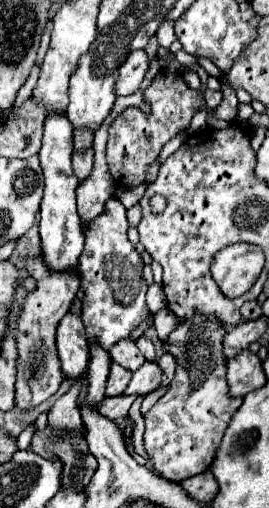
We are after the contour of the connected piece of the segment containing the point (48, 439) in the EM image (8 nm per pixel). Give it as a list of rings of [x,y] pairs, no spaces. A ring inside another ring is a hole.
[[[48,430],[36,432],[32,438],[32,450],[42,458],[62,460],[62,488],[70,486],[76,492],[86,490],[94,476],[94,468],[98,468],[88,444],[78,434],[68,434],[64,440],[56,442]]]

